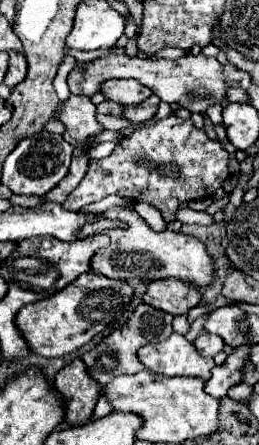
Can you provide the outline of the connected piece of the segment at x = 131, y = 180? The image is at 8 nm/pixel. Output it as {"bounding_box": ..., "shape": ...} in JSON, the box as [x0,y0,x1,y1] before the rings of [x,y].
{"bounding_box":[63,116,229,222],"shape":[[[167,116],[167,118],[159,120],[153,126],[137,128],[131,136],[125,136],[115,146],[115,150],[113,150],[111,156],[101,158],[101,160],[91,160],[85,178],[67,196],[67,200],[63,202],[63,208],[65,210],[81,210],[83,206],[93,204],[93,202],[99,202],[101,198],[105,198],[109,194],[119,194],[119,196],[129,198],[133,202],[153,204],[155,208],[161,210],[165,222],[171,222],[173,220],[173,214],[175,214],[175,210],[179,208],[181,202],[205,198],[205,194],[211,196],[217,188],[221,188],[223,182],[229,178],[229,168],[227,166],[229,166],[229,154],[221,146],[219,140],[209,138],[207,132],[203,128],[197,128],[191,120],[181,120],[177,116]]]}

